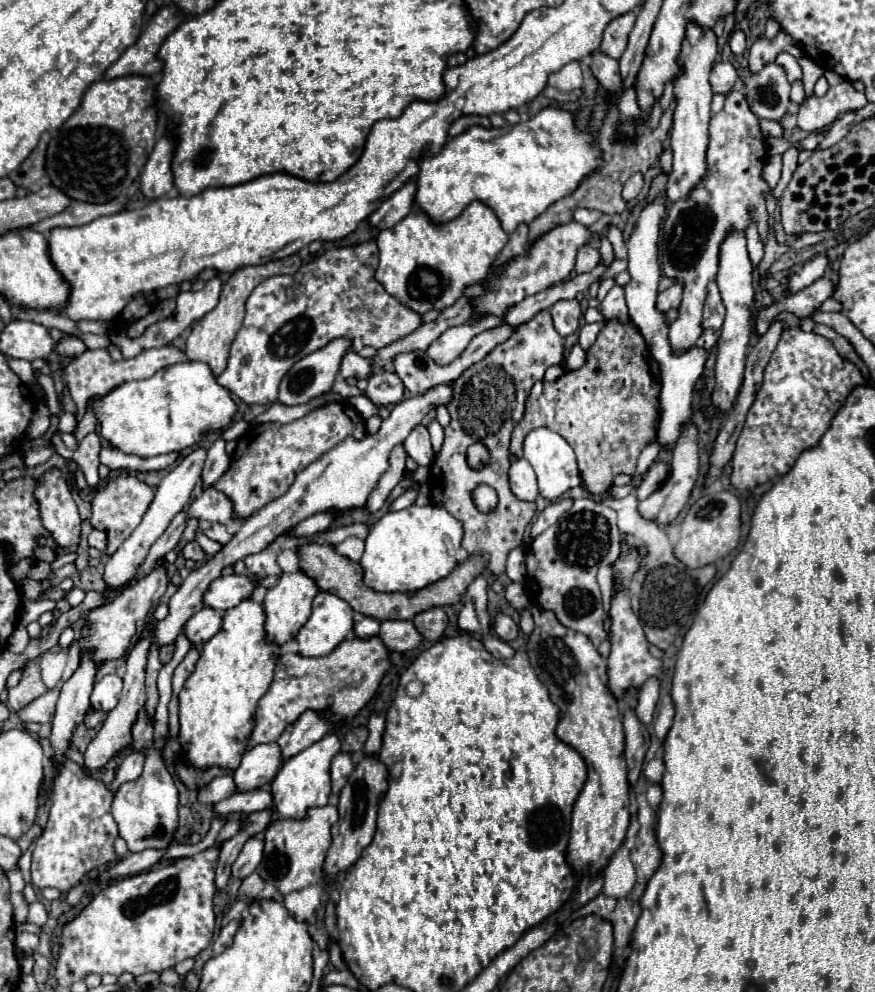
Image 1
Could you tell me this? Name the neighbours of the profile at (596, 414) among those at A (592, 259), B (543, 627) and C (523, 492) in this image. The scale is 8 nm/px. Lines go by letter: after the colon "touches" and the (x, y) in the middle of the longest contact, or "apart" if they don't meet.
A: apart
B: apart
C: touches (516, 457)

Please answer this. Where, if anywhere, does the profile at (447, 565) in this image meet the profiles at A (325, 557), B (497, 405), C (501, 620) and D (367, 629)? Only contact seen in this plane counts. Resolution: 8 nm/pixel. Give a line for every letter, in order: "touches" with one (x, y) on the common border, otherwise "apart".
A: touches (401, 592)
B: touches (454, 518)
C: apart
D: apart

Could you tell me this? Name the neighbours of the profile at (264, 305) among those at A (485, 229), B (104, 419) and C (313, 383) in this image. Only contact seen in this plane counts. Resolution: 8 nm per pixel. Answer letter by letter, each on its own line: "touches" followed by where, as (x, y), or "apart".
A: touches (385, 288)
B: touches (222, 385)
C: touches (309, 354)

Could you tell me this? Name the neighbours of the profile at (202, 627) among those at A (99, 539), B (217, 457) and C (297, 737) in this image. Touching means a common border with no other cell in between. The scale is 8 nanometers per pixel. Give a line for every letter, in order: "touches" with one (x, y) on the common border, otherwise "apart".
A: apart
B: apart
C: apart

